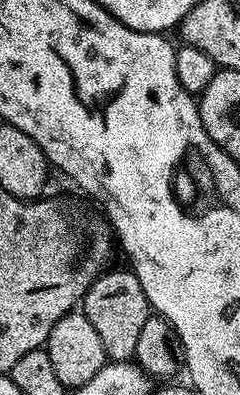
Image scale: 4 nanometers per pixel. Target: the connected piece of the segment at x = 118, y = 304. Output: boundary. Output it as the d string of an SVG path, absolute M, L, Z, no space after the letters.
M104 271L95 278L95 281L87 289L87 293L81 302L81 312L93 325L93 331L97 331L97 339L101 341L101 347L105 351L108 362L130 361L137 351L137 339L141 335L141 327L145 327L145 319L149 315L147 296L141 287L141 283L135 278L134 272L111 273Z

